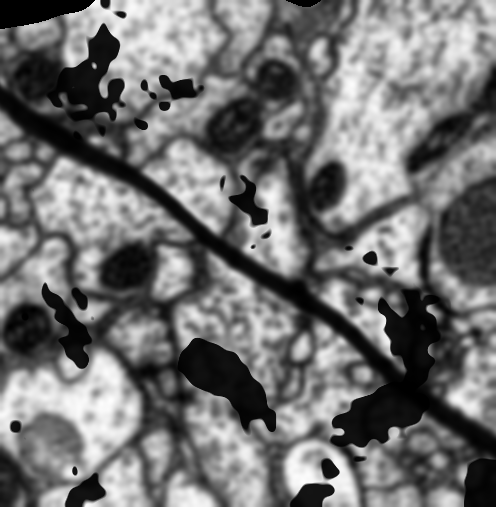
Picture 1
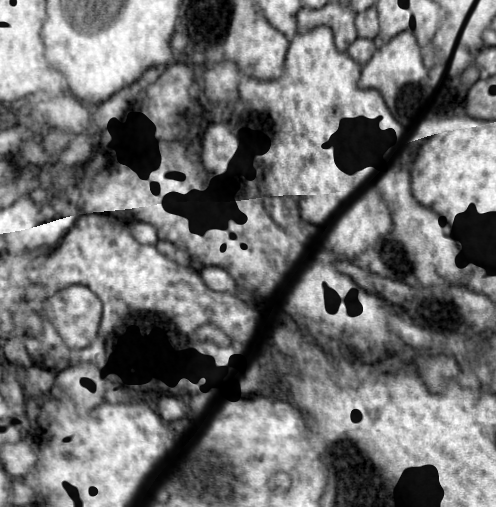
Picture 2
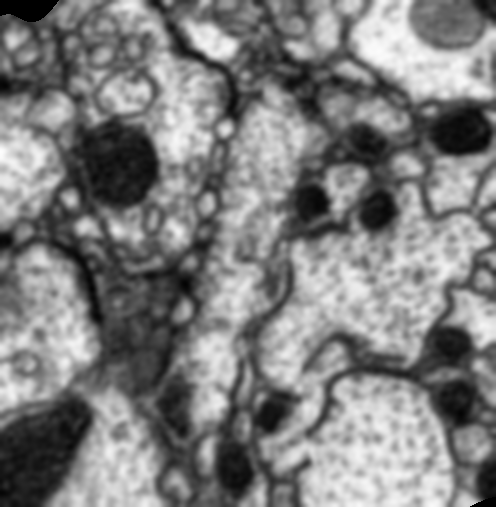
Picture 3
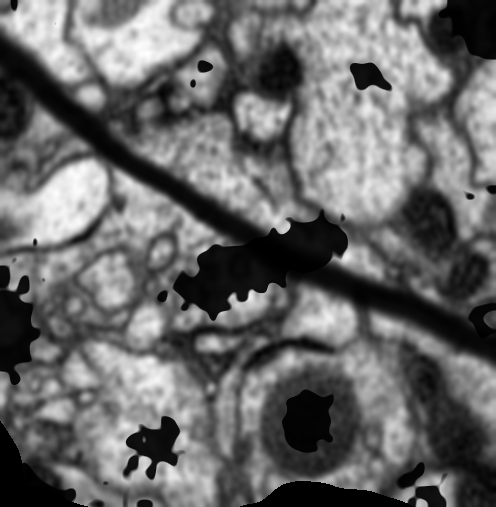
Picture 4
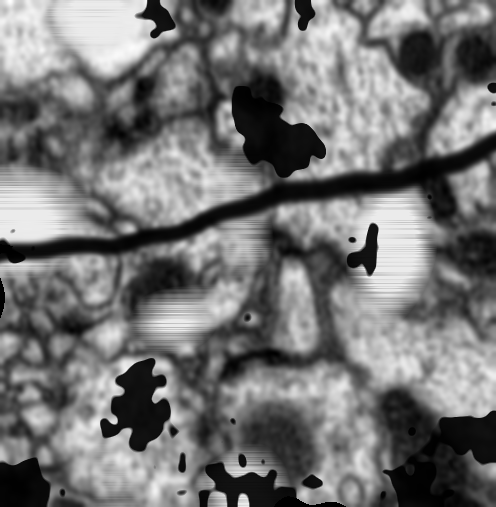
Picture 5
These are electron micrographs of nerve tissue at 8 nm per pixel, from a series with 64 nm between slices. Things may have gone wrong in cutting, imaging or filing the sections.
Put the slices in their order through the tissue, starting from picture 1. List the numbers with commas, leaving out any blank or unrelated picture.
1, 4, 5, 2, 3

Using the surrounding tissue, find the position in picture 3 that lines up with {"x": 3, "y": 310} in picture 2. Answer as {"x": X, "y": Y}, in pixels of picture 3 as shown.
{"x": 106, "y": 24}

